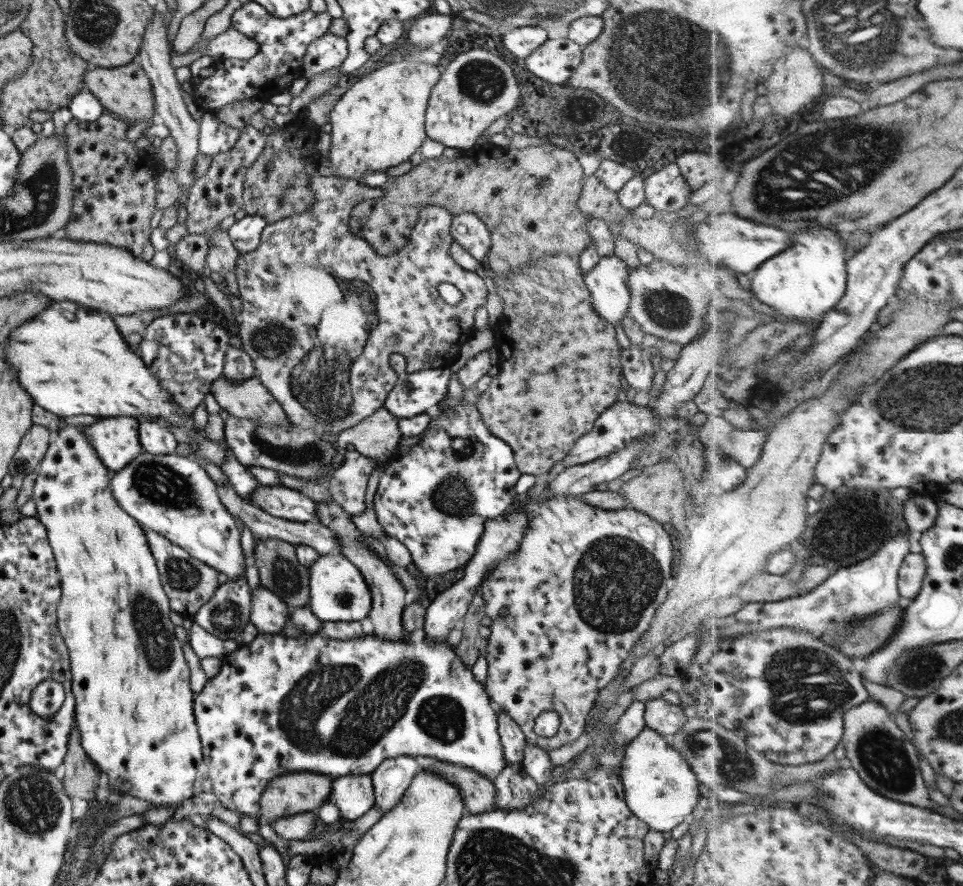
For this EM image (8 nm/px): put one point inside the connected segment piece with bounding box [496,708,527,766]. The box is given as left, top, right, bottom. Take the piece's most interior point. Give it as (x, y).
(513, 741)

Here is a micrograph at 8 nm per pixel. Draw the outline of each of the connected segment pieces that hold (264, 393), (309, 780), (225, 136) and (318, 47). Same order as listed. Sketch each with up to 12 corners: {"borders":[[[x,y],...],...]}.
{"borders":[[[221,376],[210,388],[236,418],[287,424],[284,409],[257,376]],[[289,772],[261,792],[260,824],[317,811],[333,778]],[[204,113],[199,152],[229,151],[240,136],[219,116]],[[327,33],[308,46],[302,76],[346,61],[345,37]]]}

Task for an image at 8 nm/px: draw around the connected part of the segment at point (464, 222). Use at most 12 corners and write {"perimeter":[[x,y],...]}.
{"perimeter":[[472,213],[453,215],[452,238],[484,263],[489,230]]}

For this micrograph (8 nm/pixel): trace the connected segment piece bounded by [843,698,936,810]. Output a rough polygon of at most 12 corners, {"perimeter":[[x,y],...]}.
{"perimeter":[[873,698],[846,713],[849,762],[874,790],[933,810],[917,744]]}

